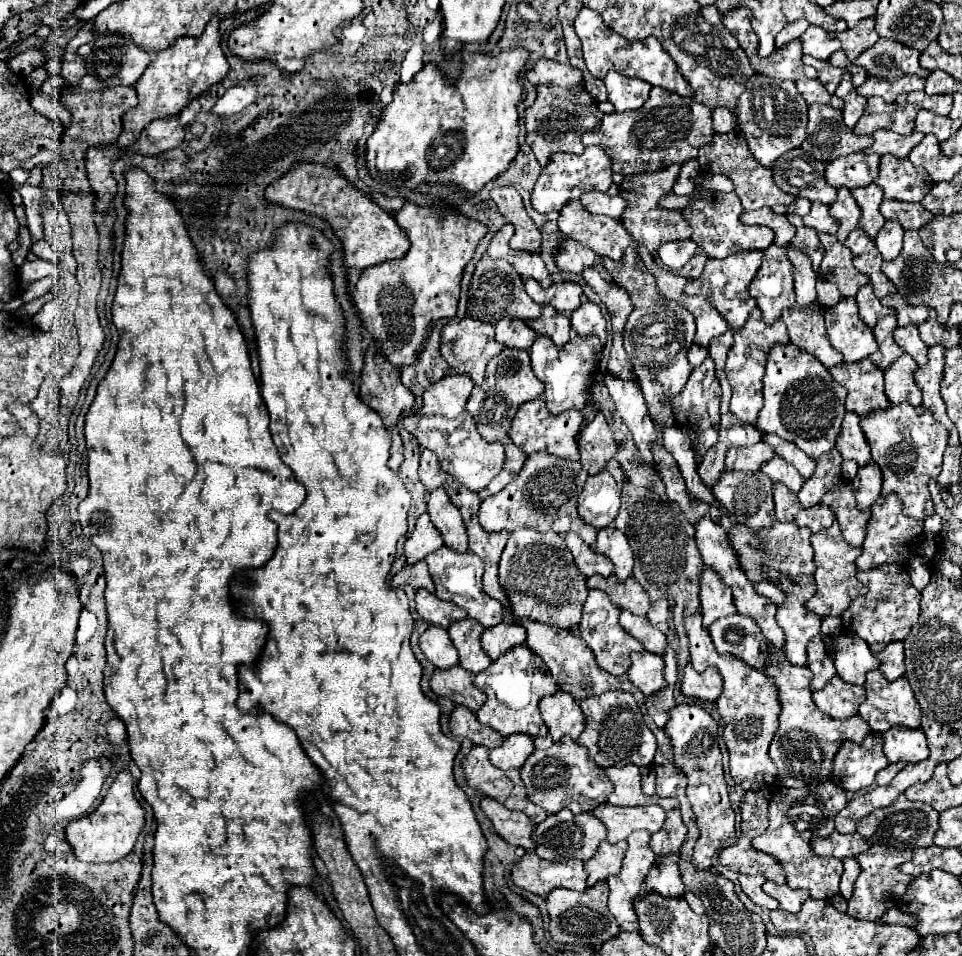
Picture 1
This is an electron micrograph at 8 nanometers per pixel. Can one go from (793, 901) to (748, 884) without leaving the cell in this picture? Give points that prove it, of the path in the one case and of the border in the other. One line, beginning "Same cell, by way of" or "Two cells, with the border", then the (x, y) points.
Two cells, with the border (766, 880), (766, 882), (763, 884), (763, 890), (770, 897), (773, 897), (775, 900), (777, 900), (777, 902), (779, 903), (778, 909)

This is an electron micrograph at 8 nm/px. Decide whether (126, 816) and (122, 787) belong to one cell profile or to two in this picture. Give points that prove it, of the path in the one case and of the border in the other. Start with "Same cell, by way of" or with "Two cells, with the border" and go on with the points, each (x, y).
Same cell, by way of (124, 801)

